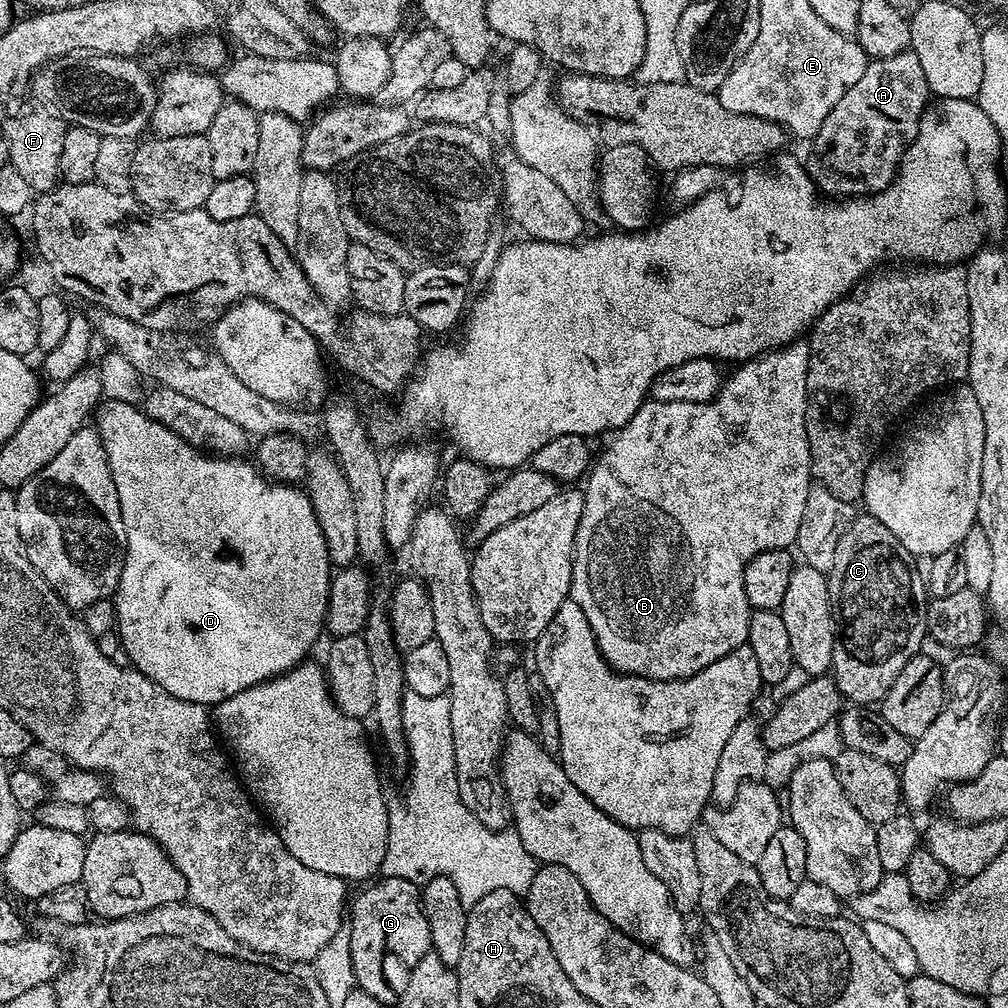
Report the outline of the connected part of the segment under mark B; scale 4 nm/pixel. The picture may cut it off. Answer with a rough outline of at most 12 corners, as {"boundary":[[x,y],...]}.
{"boundary":[[808,350],[645,400],[595,457],[570,599],[614,672],[748,642],[814,484]]}

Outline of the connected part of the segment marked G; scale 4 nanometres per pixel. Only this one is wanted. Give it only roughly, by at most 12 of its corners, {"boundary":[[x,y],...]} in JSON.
{"boundary":[[384,876],[350,904],[356,988],[392,1006],[389,952],[432,951],[421,889]]}

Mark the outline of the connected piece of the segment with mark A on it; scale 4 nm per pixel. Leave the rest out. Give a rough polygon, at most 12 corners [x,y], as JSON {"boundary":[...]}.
{"boundary":[[918,54],[868,63],[806,167],[828,198],[895,180],[929,103]]}

